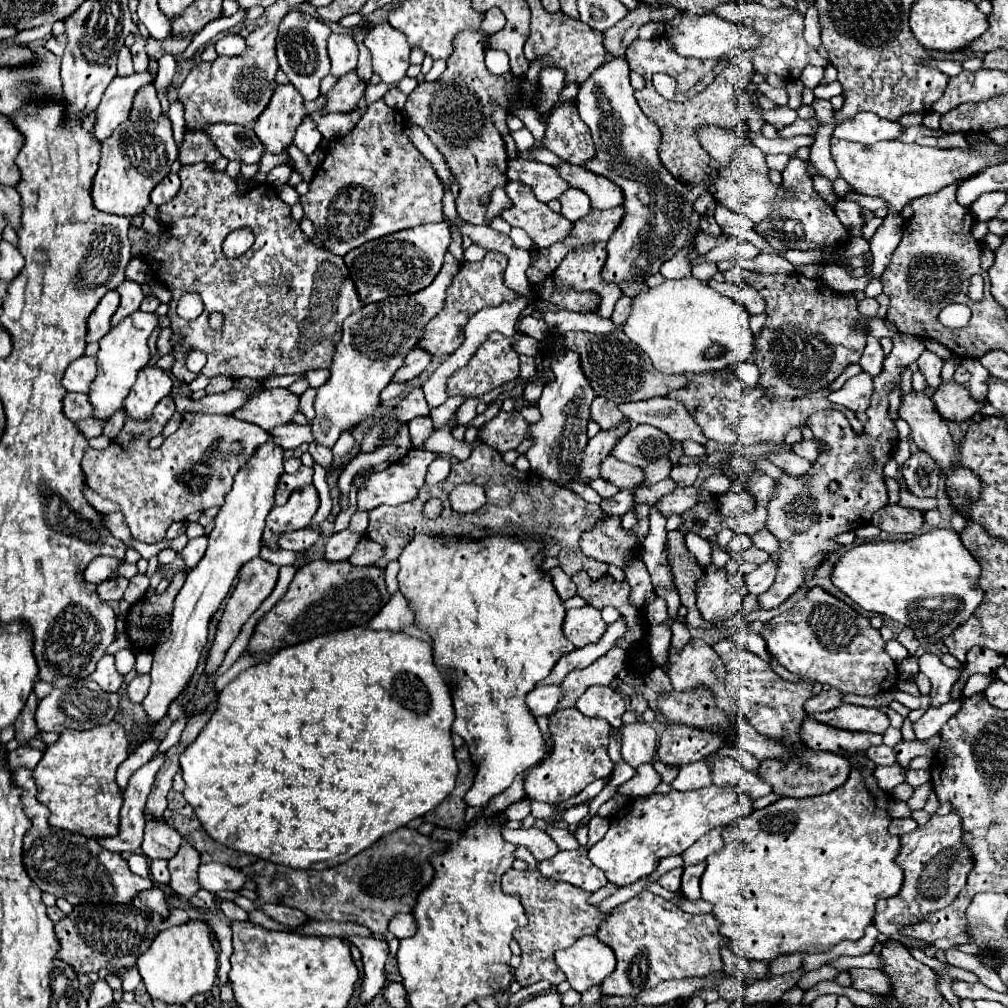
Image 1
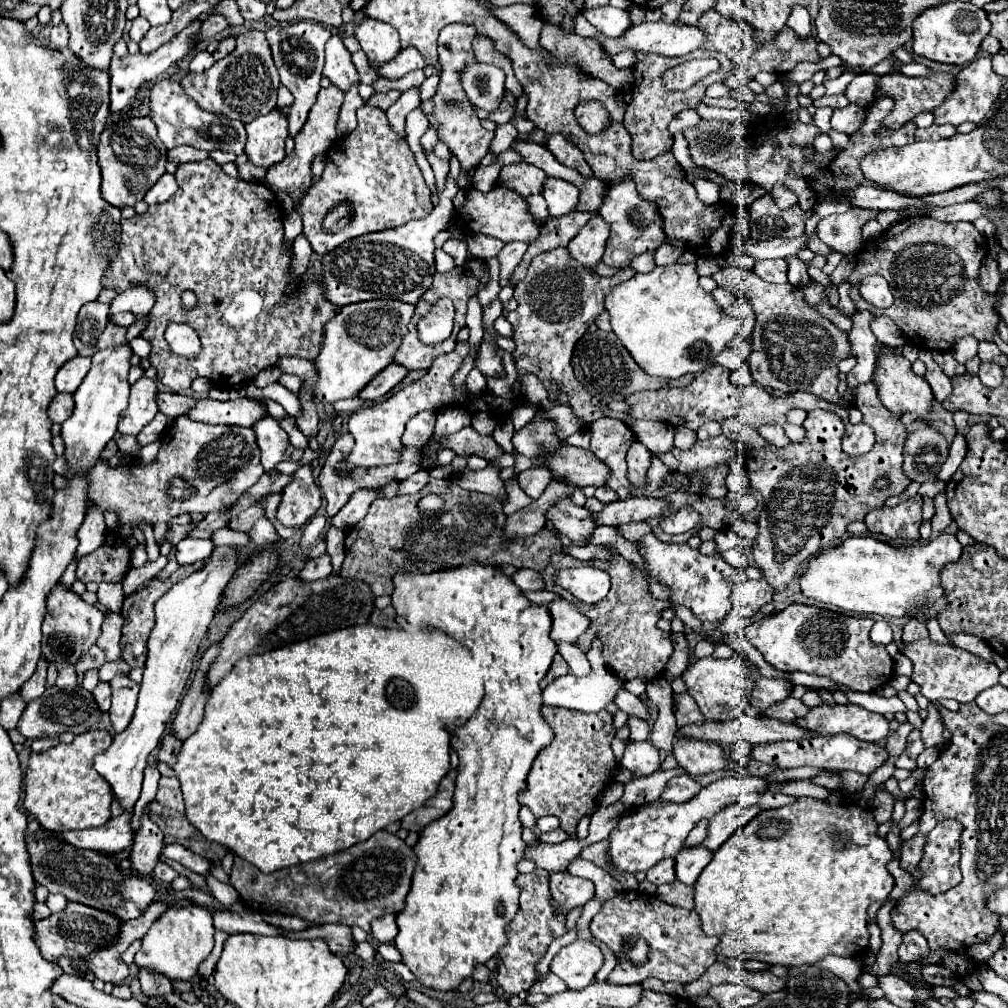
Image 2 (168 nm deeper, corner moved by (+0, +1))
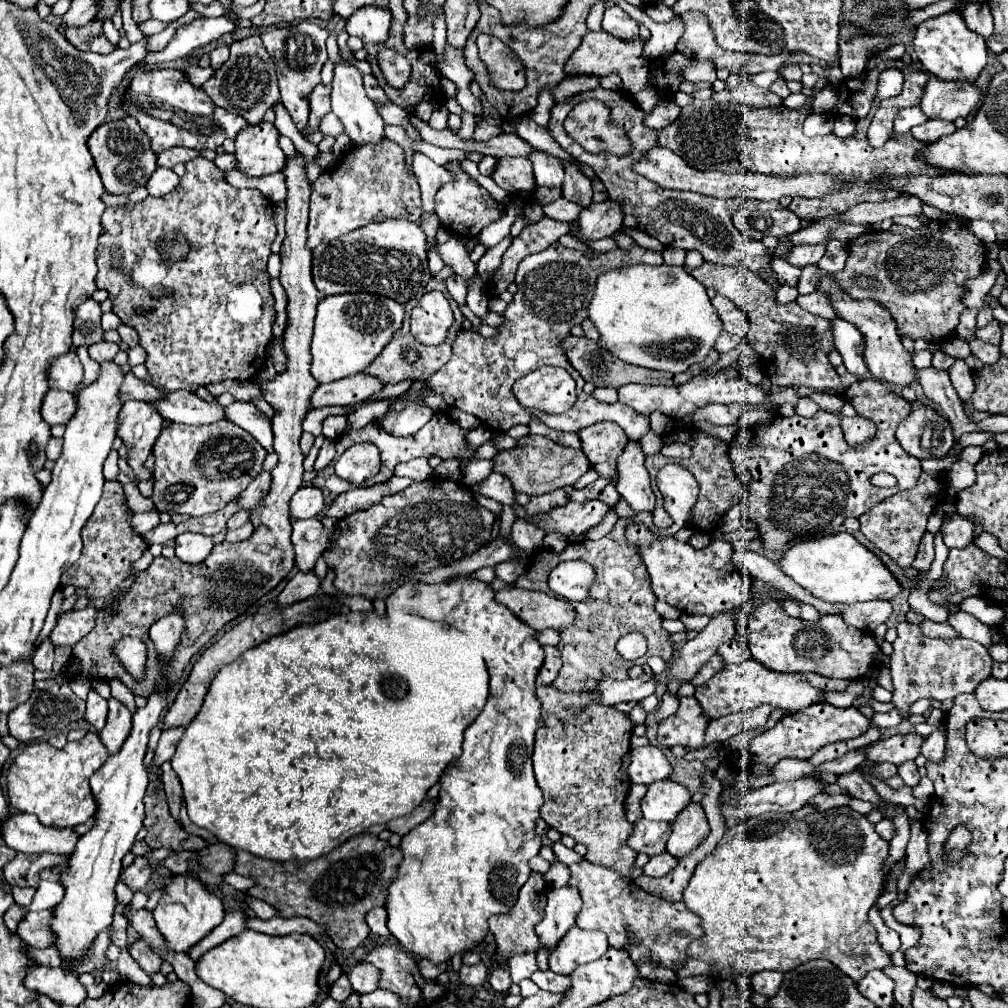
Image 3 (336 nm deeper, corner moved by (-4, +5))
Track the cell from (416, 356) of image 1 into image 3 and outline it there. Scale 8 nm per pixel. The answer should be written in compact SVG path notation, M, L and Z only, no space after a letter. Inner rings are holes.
M358 373L340 381L318 385L310 397L310 409L328 405L356 405L368 399L370 395L378 393L380 389L380 381L372 381L372 377L364 377L362 373Z

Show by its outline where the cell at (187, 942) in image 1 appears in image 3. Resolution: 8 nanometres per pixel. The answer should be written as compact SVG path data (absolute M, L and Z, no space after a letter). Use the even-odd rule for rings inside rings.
M172 875L162 887L162 891L164 893L158 901L158 907L154 909L154 919L166 939L166 945L174 951L188 951L224 919L224 905L220 897L208 891L206 885L192 875Z

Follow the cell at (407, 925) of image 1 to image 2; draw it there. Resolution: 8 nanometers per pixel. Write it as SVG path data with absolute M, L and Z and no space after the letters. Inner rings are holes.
M384 915L376 921L372 921L372 935L380 943L392 943L398 933L396 927L396 915Z

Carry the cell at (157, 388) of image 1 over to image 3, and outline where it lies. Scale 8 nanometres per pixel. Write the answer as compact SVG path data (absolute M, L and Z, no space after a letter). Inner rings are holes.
M128 401L118 413L116 437L128 447L128 465L134 471L136 483L154 479L152 471L144 467L144 461L152 455L152 447L162 433L162 417L150 403Z

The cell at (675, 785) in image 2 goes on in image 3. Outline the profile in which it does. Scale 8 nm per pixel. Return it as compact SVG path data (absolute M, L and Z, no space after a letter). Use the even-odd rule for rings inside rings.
M660 781L656 785L650 785L648 793L640 801L642 817L648 821L674 821L676 815L680 813L680 809L684 809L684 805L688 805L688 801L690 801L690 791L684 785L680 785L676 781Z

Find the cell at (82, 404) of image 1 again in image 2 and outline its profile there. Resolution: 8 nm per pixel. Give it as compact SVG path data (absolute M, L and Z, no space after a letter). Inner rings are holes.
M58 393L48 409L48 415L52 419L52 423L64 423L74 409L74 397L70 393Z

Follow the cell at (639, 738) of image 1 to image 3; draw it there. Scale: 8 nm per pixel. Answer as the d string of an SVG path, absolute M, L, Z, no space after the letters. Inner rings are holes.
M654 745L634 747L630 755L632 761L628 765L628 777L632 783L642 783L648 787L656 781L666 781L672 777L674 769L660 747Z

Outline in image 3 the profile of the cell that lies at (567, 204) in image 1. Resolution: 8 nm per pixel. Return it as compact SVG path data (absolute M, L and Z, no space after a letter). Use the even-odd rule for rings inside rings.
M538 149L530 153L530 161L534 167L534 179L538 187L560 187L562 185L562 179L564 179L562 161Z

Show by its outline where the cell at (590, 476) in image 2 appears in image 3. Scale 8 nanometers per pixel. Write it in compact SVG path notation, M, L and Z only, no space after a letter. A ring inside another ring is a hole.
M532 435L520 437L514 449L498 451L492 461L494 461L494 471L508 477L516 493L526 493L526 495L544 495L548 491L574 485L590 469L588 459L580 449L578 451L564 449L554 441L548 441L546 437L532 437Z

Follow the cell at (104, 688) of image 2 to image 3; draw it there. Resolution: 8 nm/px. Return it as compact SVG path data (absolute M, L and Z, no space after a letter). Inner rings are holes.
M94 689L90 691L88 695L88 701L86 701L86 713L84 713L84 721L90 723L96 733L100 733L106 725L106 715L108 715L108 705L106 705L106 699L102 699Z

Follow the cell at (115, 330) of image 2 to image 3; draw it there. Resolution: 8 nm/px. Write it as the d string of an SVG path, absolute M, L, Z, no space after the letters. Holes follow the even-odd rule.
M100 341L100 343L94 343L94 345L90 345L90 347L88 347L88 355L90 355L96 363L112 361L116 353L118 353L118 345L116 345L116 343Z

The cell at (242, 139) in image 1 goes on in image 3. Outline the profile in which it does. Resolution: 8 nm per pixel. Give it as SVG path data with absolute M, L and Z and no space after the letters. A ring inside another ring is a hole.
M156 69L136 71L126 93L122 95L122 111L138 121L142 131L150 137L154 153L162 153L172 147L188 149L216 149L224 139L234 139L248 123L240 115L232 115L220 109L198 87L194 87L182 71Z

